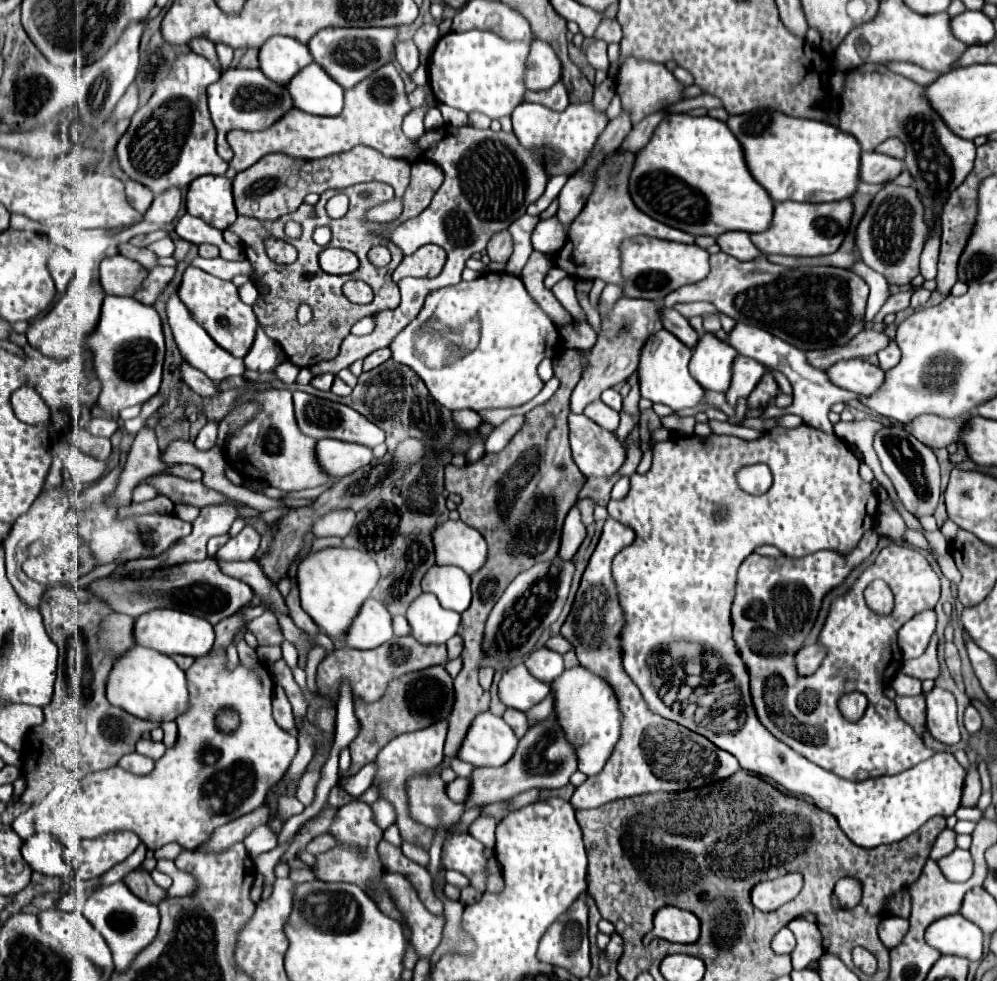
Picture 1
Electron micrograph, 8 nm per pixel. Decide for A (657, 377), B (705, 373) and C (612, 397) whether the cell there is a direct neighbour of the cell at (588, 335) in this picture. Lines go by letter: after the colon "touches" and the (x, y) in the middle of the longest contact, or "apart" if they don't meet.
A: apart
B: apart
C: apart

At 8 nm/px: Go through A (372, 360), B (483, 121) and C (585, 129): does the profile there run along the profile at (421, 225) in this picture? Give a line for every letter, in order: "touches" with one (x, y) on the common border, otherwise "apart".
A: touches (375, 350)
B: touches (478, 127)
C: touches (532, 151)

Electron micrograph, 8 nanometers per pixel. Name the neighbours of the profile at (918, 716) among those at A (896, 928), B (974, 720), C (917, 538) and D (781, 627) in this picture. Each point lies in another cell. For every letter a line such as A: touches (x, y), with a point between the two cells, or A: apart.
A: apart
B: apart
C: apart
D: touches (906, 721)

